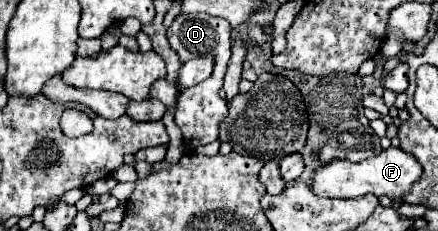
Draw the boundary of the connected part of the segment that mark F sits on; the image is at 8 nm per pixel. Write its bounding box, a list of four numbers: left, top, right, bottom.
[314,148,422,206]

